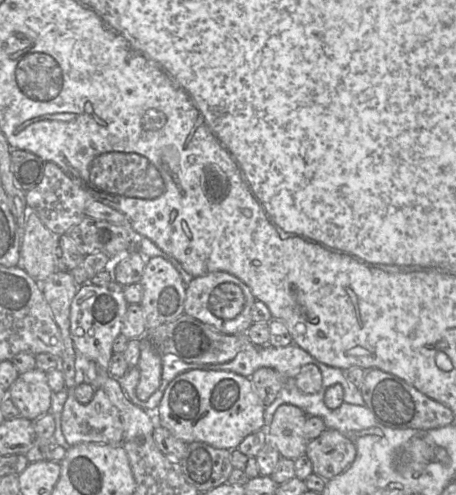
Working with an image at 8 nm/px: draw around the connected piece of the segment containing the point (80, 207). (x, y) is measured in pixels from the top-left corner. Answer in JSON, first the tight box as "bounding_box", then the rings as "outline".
{"bounding_box":[25,162,93,235],"outline":[[[45,162],[41,182],[25,195],[29,212],[36,213],[45,227],[57,235],[66,234],[72,227],[78,225],[86,216],[85,210],[88,203],[93,200],[77,181],[54,162]]]}

